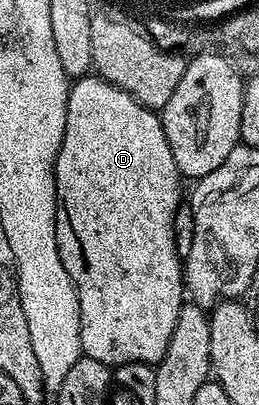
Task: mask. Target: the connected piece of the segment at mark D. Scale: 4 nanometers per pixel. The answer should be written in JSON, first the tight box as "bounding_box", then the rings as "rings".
{"bounding_box":[56,74,186,366],"rings":[[[89,74],[81,76],[69,87],[66,102],[66,130],[62,134],[62,146],[56,159],[56,241],[62,266],[76,287],[80,307],[80,346],[83,355],[109,366],[142,362],[157,365],[170,346],[170,334],[174,334],[174,322],[178,322],[181,306],[186,303],[184,273],[181,253],[176,253],[176,211],[180,208],[180,183],[182,177],[170,154],[170,142],[166,142],[164,127],[153,109],[145,108],[126,90],[106,82],[102,77]]]}

